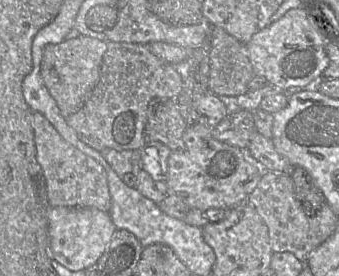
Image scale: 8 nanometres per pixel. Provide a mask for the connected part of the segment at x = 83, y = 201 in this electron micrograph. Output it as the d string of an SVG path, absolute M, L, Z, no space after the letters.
M32 112L32 127L36 158L44 172L51 207L90 207L109 212L111 197L107 174L102 165L64 140L40 112Z

